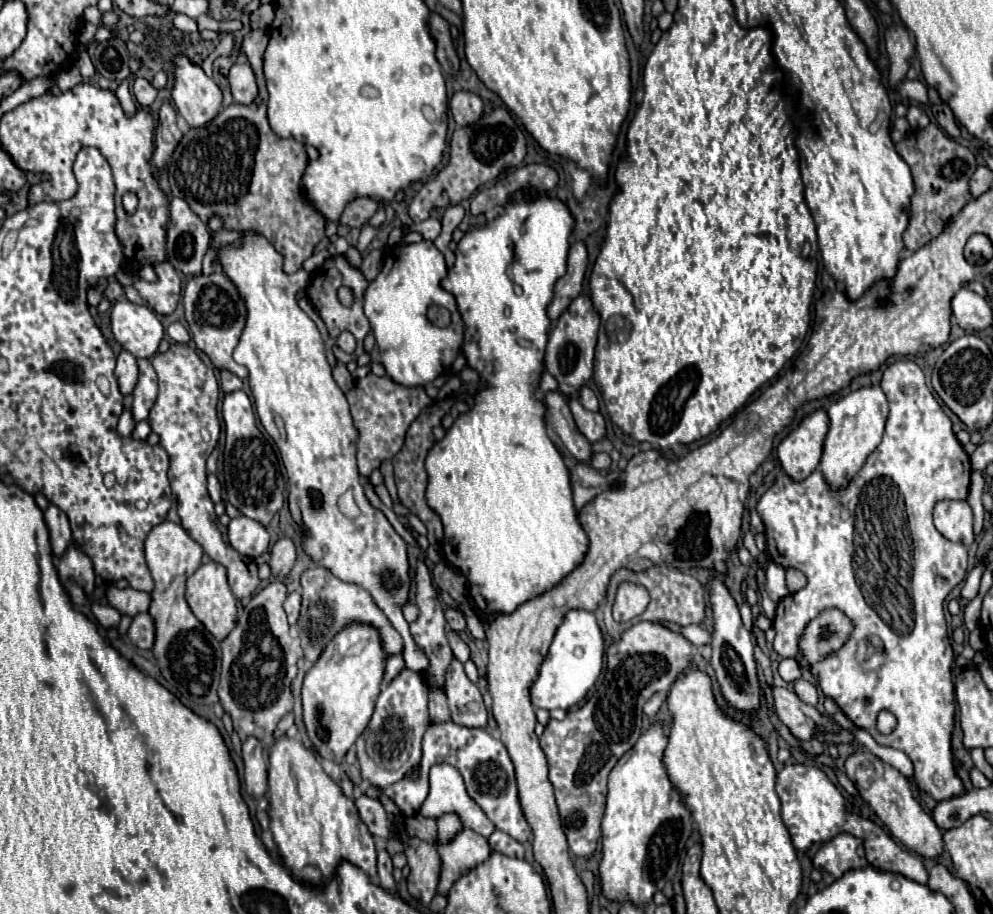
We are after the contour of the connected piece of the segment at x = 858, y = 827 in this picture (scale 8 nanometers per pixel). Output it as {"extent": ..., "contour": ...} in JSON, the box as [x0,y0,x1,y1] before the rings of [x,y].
{"extent":[776,765,928,883],"contour":[[[786,765],[776,779],[776,793],[782,801],[782,821],[792,837],[796,849],[806,851],[812,843],[826,843],[840,833],[850,833],[864,843],[866,859],[874,869],[900,873],[916,883],[928,881],[928,871],[920,859],[920,855],[902,849],[880,825],[870,819],[864,819],[858,813],[846,809],[844,797],[840,789],[826,777],[826,773],[814,765]]]}

